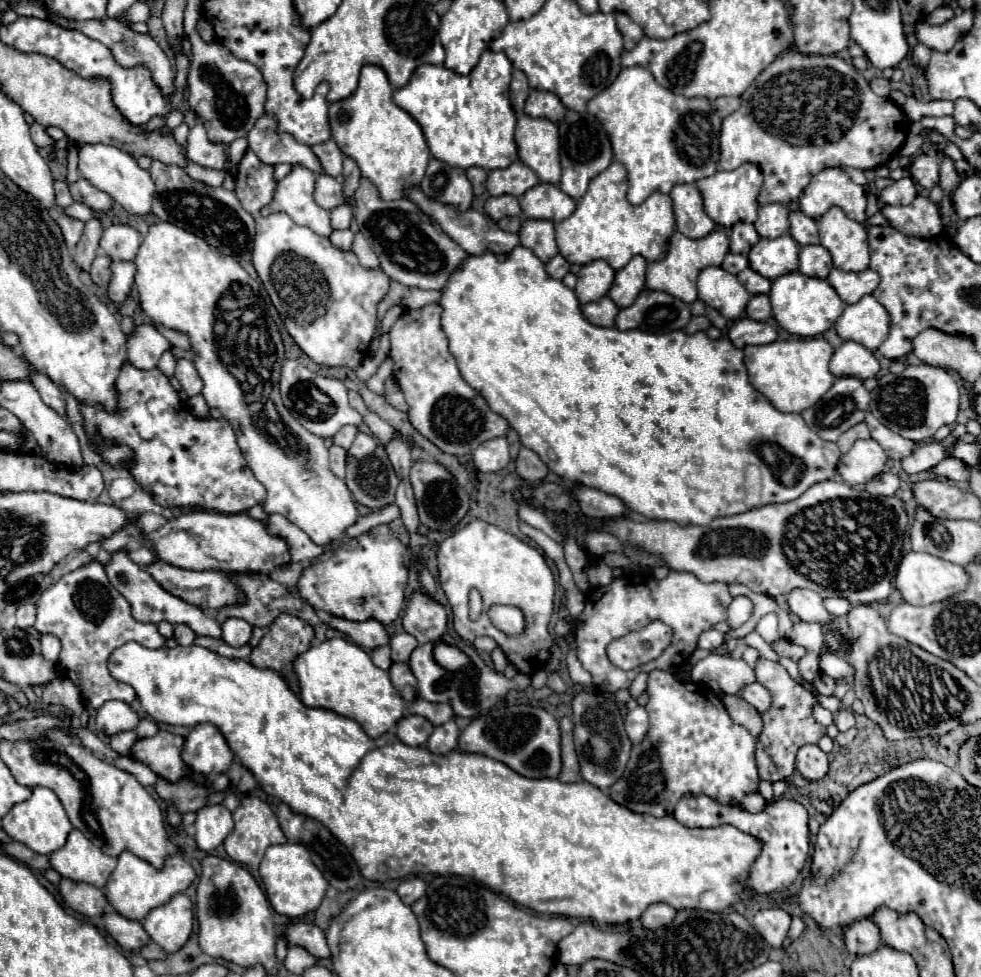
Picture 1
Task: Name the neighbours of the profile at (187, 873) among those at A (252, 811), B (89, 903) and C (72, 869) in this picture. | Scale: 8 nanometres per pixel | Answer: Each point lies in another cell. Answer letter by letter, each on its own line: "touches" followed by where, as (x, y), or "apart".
A: apart
B: touches (107, 899)
C: touches (111, 873)

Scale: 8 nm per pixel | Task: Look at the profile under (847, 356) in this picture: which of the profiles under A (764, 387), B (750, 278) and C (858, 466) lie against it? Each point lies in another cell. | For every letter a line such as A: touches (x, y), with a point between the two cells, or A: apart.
A: touches (828, 365)
B: apart
C: apart

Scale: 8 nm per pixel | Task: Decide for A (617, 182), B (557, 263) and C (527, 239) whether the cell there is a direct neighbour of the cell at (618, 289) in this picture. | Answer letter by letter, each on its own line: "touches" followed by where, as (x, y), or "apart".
A: touches (632, 258)
B: apart
C: apart

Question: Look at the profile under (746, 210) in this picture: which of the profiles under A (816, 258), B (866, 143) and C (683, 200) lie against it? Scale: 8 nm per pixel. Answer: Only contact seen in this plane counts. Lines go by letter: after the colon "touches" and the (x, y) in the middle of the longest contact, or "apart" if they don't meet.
A: apart
B: touches (741, 165)
C: touches (703, 204)

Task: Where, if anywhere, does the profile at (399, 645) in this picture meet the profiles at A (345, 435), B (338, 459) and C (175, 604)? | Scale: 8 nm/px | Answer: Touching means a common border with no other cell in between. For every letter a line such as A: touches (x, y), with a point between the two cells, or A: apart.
A: apart
B: apart
C: apart

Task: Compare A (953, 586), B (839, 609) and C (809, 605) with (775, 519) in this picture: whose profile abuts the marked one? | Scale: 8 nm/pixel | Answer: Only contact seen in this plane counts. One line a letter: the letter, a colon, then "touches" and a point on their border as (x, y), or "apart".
A: touches (895, 572)
B: touches (840, 597)
C: touches (806, 588)

